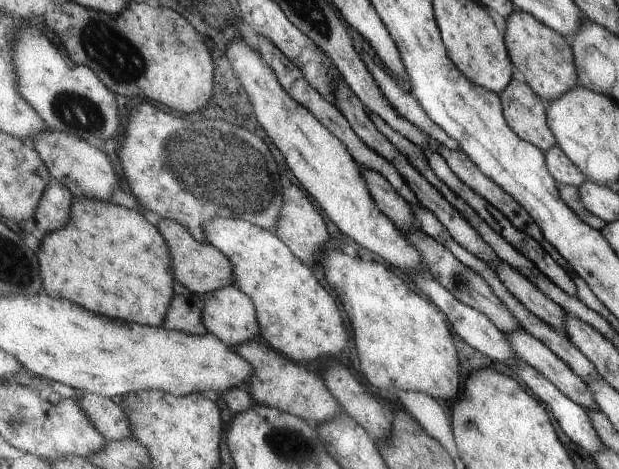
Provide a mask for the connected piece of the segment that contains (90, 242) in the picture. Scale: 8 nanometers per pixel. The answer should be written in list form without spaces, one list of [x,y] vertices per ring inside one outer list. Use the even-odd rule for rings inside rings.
[[[73,196],[72,204],[70,205],[71,221],[64,225],[65,229],[58,229],[54,232],[48,233],[40,240],[39,251],[36,256],[40,263],[40,274],[42,284],[44,285],[43,291],[51,293],[51,297],[59,297],[59,299],[69,299],[75,301],[77,305],[83,305],[85,309],[95,309],[95,313],[103,313],[107,317],[115,317],[115,319],[123,319],[123,321],[135,321],[141,325],[153,325],[159,327],[162,325],[166,317],[167,308],[170,307],[171,300],[175,295],[174,293],[174,273],[171,267],[170,248],[165,239],[163,239],[162,232],[158,229],[156,223],[152,223],[141,215],[139,211],[125,206],[111,203],[109,200],[98,200],[97,198],[88,198],[85,196]]]

